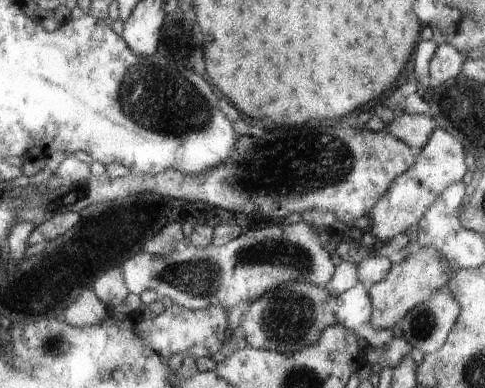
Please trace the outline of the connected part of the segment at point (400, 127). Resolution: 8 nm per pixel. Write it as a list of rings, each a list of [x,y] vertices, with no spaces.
[[[401,114],[389,124],[385,124],[383,131],[407,146],[420,149],[429,138],[434,128],[431,117],[423,114]]]

